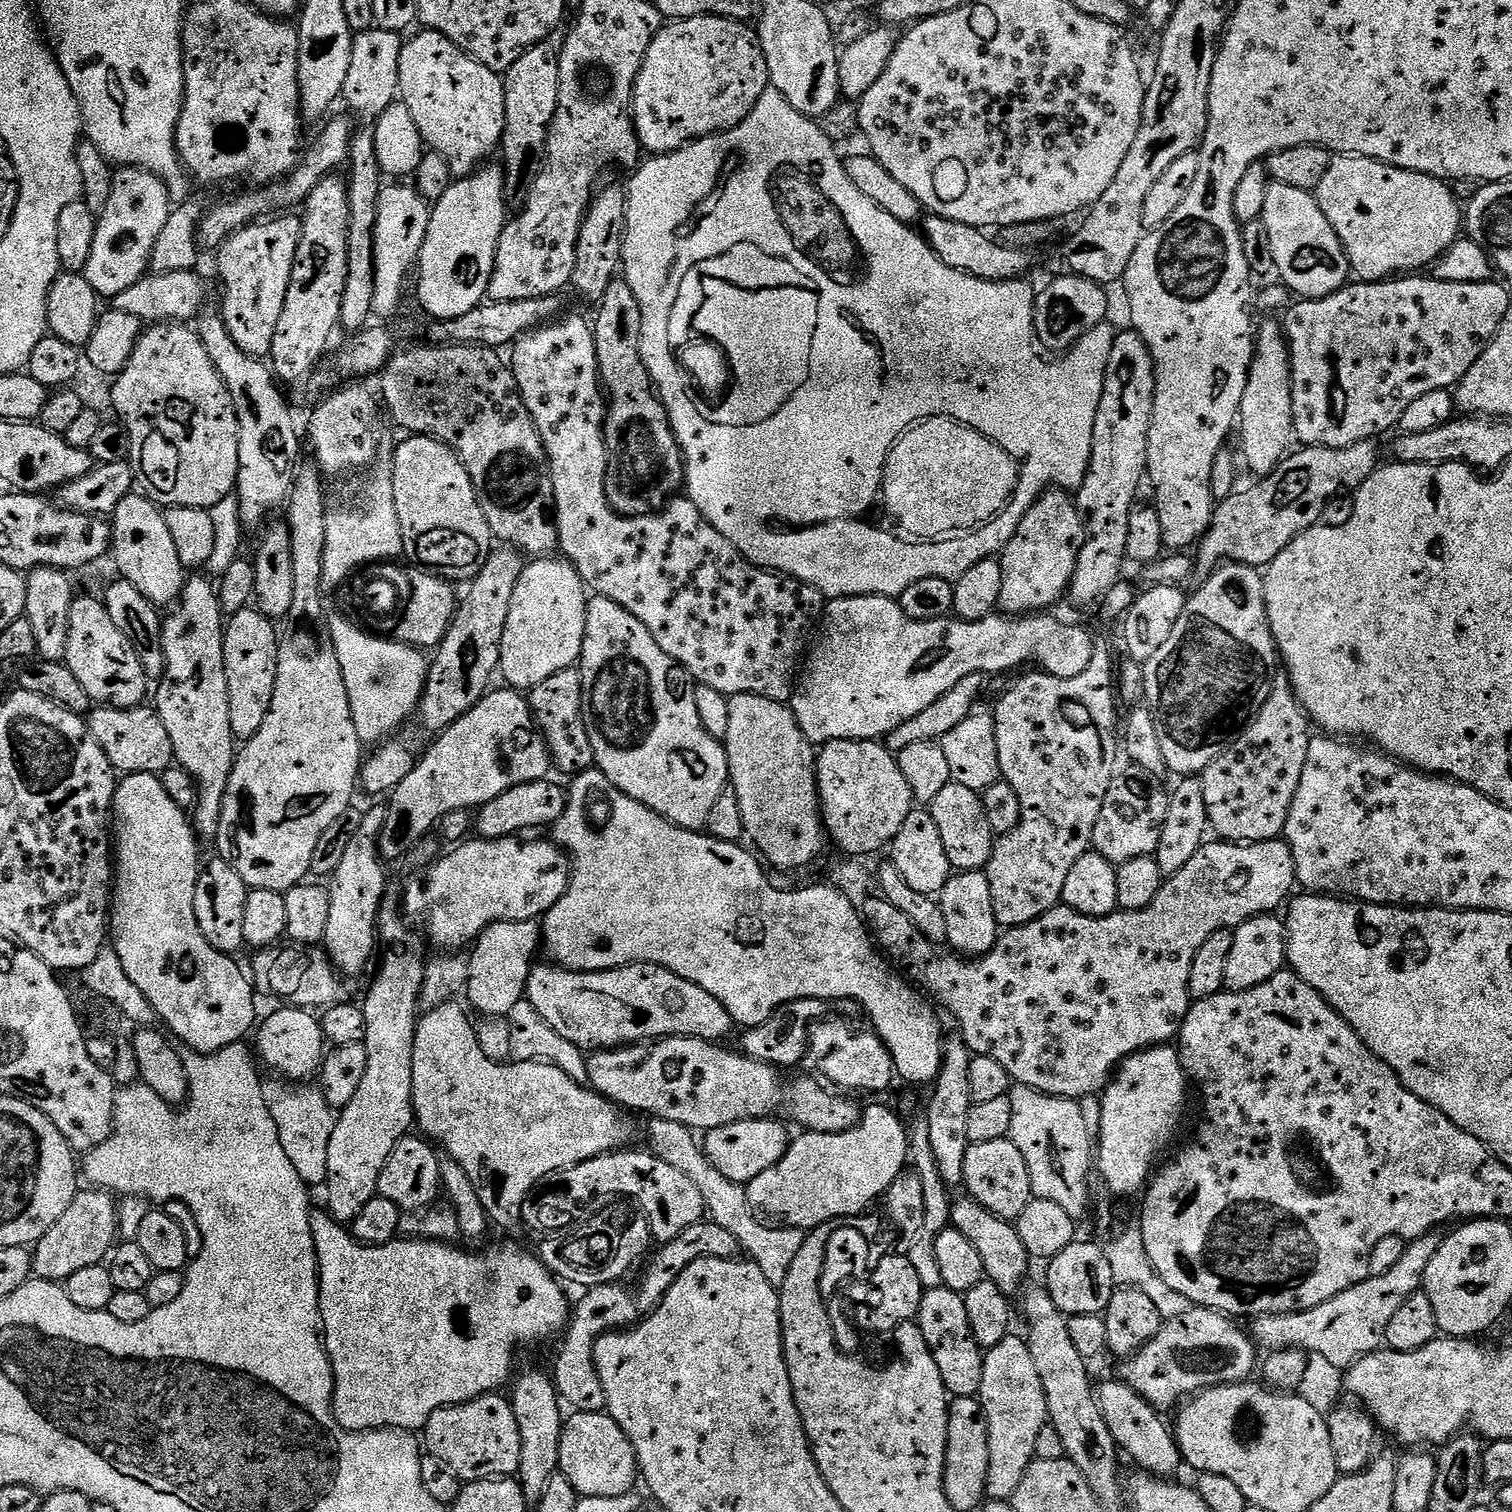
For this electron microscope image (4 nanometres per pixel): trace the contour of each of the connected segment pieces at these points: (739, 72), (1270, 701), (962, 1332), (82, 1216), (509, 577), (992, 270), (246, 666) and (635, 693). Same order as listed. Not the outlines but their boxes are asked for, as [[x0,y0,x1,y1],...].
[[632,16,768,154],[1199,675,1313,844],[918,1286,984,1397],[32,1191,117,1282],[418,547,525,732],[923,214,1033,280],[224,606,278,742],[578,595,730,832]]

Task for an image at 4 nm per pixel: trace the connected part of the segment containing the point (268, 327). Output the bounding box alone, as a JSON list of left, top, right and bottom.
[218,214,300,358]

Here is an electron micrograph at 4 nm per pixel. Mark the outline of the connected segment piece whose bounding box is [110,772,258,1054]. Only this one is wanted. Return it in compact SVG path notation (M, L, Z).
M134 772L117 783L110 820L114 825L110 940L130 981L146 994L162 1024L164 1020L163 1027L185 1049L207 1054L243 1041L244 1035L248 1031L249 1035L258 1024L256 996L252 993L254 984L249 973L245 969L244 973L229 953L214 950L214 946L206 942L206 934L202 934L202 926L198 926L198 918L194 918L194 890L202 871L202 859L201 841L189 813L166 794L166 786L162 786L159 775Z

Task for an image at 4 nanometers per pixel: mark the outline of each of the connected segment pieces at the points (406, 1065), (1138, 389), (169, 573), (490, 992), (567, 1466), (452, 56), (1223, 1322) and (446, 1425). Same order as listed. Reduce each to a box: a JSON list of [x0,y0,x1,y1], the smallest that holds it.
[[327,894,426,1225],[1070,330,1156,608],[110,494,186,605],[466,920,542,1018],[560,1412,638,1498],[399,30,506,177],[1123,1306,1258,1410],[422,1394,522,1482]]

